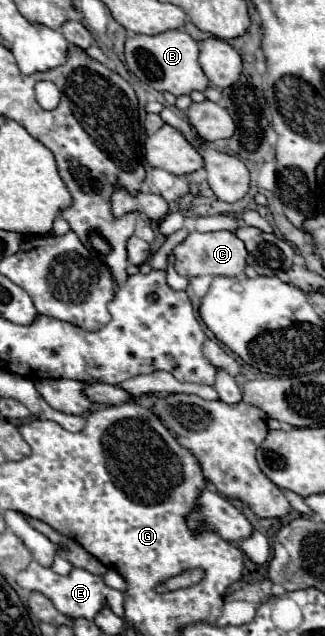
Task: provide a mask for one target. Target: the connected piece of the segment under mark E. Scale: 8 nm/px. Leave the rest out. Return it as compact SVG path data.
M32 562L24 572L18 574L18 584L26 590L36 590L36 592L42 592L46 594L56 608L60 608L60 612L64 612L66 616L70 618L86 618L86 620L94 620L94 616L110 602L110 610L124 618L124 600L126 600L126 592L120 592L120 590L114 590L110 588L102 576L96 576L92 572L86 572L86 570L80 570L80 568L74 568L68 576L58 576L56 572L52 572L50 568L44 568L36 562Z

